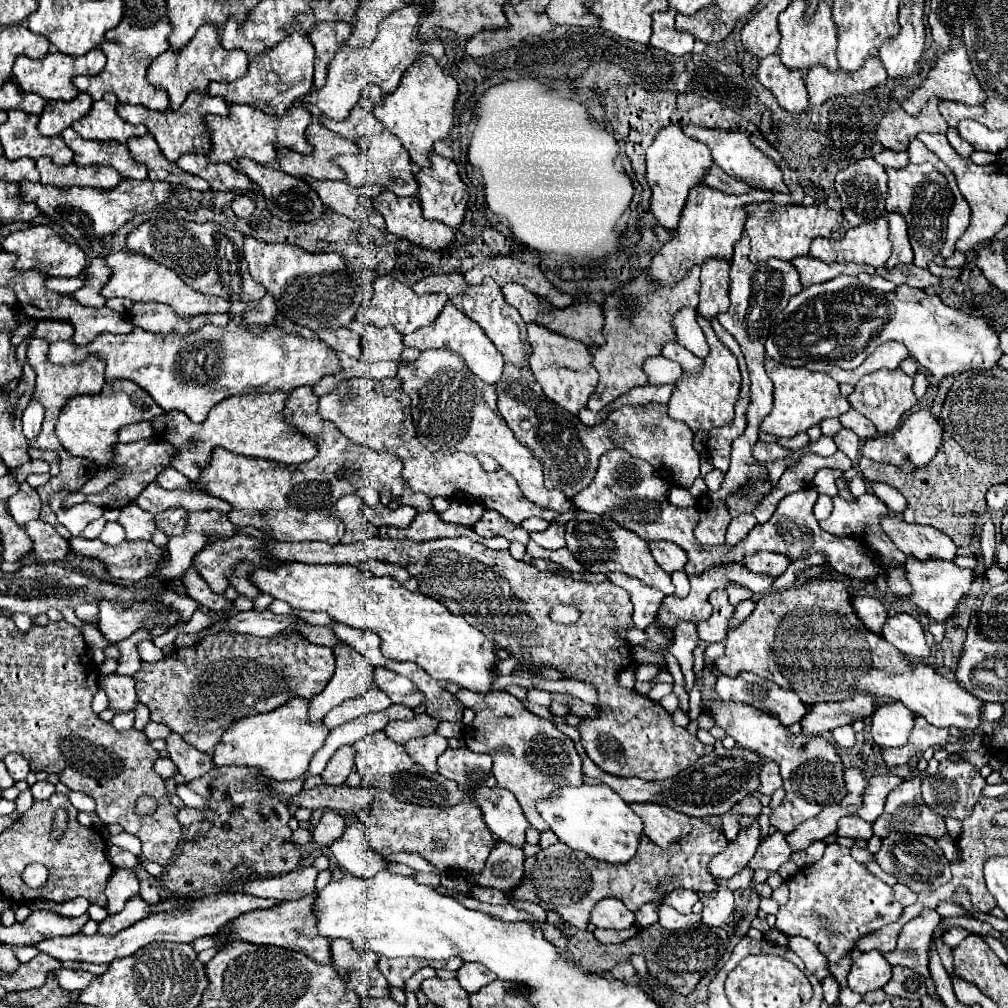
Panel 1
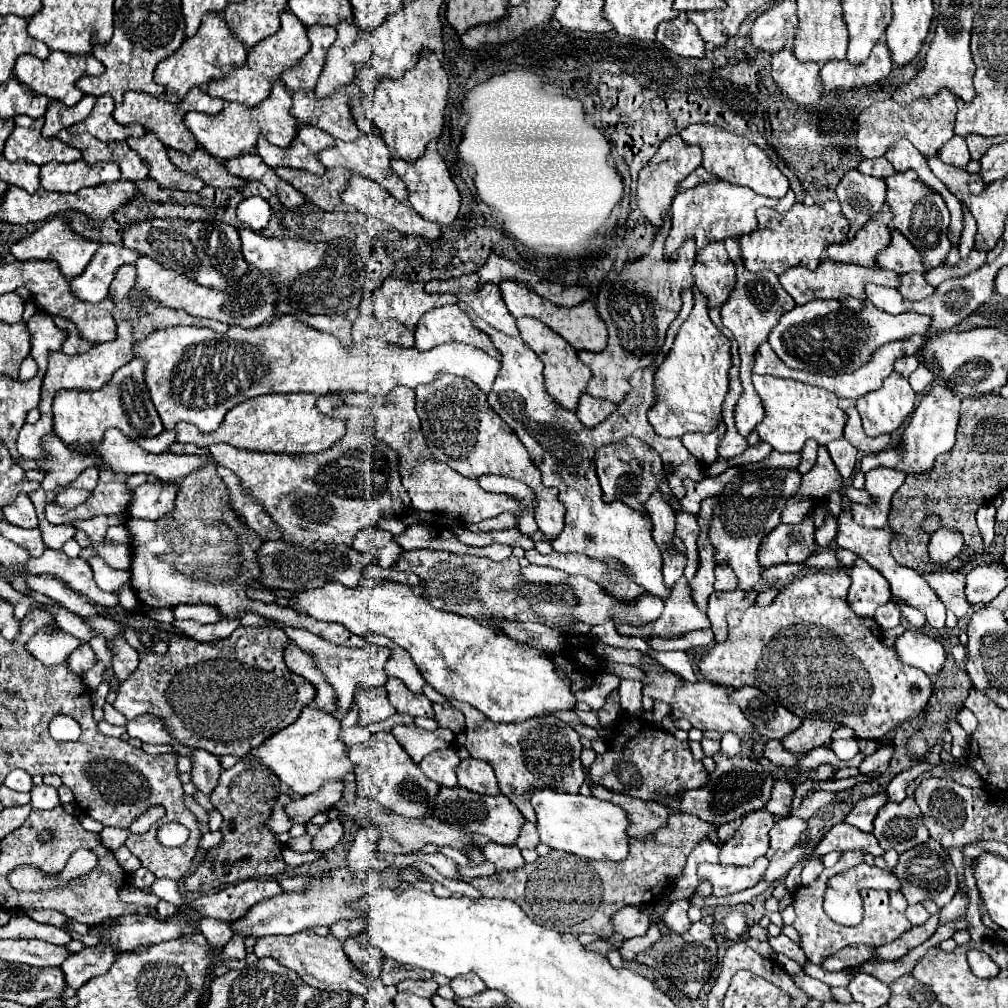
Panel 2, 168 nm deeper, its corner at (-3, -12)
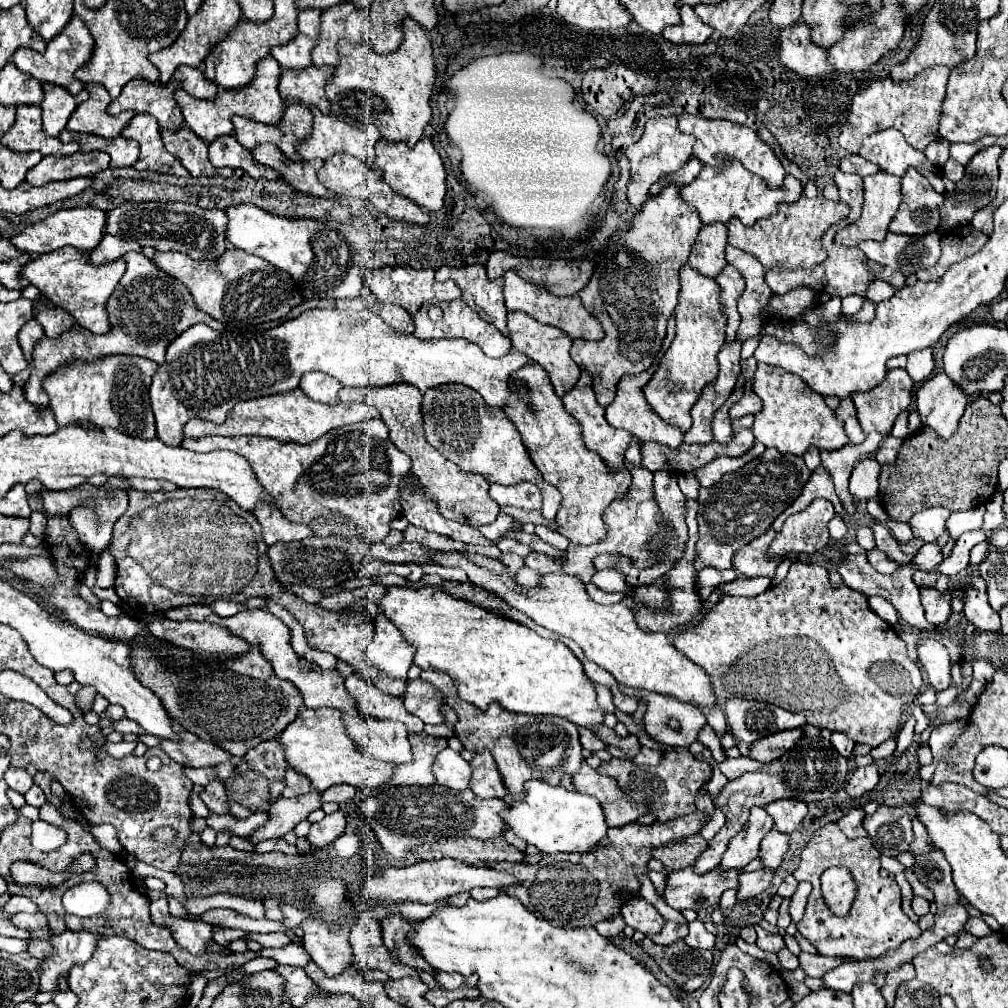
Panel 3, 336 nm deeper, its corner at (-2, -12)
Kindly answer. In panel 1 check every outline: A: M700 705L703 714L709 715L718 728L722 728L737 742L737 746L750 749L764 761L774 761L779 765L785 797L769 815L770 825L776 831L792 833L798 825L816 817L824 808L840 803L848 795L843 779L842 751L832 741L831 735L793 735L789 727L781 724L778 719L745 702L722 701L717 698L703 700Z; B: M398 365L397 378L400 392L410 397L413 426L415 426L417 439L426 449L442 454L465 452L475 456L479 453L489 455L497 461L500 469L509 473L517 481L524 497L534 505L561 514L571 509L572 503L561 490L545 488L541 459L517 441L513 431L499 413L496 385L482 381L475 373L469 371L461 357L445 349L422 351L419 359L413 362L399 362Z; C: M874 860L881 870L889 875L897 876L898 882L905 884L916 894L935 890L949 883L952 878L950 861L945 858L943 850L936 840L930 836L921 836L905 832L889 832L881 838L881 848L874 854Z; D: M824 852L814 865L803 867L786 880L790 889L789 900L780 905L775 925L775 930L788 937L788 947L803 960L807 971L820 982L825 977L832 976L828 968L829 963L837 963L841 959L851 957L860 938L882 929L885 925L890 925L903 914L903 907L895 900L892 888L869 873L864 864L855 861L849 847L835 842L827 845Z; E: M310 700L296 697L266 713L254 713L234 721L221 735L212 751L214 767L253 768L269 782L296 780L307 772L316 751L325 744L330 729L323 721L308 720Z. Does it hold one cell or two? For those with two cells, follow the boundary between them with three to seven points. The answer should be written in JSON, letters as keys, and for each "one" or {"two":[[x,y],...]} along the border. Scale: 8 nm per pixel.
{"A":"one","B":"one","C":"one","D":{"two":[[788,938],[795,935],[807,938],[829,962]]},"E":"one"}

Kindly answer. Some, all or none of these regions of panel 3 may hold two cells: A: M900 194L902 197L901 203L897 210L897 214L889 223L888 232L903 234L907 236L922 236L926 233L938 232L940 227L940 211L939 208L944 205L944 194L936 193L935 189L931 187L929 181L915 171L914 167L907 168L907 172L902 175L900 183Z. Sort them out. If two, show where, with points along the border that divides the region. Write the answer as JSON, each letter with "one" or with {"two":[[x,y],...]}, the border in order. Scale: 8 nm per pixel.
{"A":"one"}

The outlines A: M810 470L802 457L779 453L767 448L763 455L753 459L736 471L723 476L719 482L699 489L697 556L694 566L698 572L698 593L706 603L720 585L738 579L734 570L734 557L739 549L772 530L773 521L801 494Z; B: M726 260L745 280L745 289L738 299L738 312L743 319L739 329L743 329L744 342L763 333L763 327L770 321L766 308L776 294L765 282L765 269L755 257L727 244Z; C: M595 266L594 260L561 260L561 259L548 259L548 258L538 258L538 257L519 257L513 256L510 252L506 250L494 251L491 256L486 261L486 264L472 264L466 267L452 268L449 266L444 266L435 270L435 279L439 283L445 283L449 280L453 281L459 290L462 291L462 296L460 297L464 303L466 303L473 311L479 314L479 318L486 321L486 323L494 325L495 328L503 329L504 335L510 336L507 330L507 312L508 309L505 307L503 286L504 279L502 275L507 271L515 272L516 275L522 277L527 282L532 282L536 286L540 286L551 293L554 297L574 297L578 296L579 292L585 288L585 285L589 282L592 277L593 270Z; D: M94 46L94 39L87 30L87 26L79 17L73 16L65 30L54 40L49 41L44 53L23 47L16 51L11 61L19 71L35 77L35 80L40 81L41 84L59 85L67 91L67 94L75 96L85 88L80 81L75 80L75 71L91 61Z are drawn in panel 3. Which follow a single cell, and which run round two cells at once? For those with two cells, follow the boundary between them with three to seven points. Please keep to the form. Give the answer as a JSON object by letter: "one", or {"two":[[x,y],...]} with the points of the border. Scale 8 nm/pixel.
{"A":{"two":[[733,569],[703,567],[697,571]]},"B":"one","C":{"two":[[483,265],[485,275],[489,280],[498,276],[501,277]]},"D":"one"}

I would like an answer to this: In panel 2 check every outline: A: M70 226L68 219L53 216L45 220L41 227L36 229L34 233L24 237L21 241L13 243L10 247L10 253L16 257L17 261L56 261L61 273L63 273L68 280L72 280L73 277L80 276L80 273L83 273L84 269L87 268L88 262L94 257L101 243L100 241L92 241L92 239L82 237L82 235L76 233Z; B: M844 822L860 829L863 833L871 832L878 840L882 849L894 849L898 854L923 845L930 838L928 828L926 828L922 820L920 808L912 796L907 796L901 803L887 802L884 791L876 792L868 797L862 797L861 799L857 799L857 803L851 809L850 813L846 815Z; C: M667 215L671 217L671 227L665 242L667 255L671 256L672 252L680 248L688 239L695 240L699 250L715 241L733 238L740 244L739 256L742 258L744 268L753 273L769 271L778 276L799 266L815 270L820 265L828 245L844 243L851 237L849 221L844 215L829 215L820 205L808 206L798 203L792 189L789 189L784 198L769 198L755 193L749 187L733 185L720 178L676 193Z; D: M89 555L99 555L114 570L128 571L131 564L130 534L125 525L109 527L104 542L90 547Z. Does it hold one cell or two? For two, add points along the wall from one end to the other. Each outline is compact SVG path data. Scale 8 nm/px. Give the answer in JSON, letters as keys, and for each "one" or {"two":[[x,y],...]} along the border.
{"A":"one","B":{"two":[[886,801],[873,818],[871,832]]},"C":{"two":[[797,202],[784,212],[763,206],[756,213],[757,227],[742,234],[738,239]]},"D":{"two":[[102,542],[115,541],[129,545]]}}

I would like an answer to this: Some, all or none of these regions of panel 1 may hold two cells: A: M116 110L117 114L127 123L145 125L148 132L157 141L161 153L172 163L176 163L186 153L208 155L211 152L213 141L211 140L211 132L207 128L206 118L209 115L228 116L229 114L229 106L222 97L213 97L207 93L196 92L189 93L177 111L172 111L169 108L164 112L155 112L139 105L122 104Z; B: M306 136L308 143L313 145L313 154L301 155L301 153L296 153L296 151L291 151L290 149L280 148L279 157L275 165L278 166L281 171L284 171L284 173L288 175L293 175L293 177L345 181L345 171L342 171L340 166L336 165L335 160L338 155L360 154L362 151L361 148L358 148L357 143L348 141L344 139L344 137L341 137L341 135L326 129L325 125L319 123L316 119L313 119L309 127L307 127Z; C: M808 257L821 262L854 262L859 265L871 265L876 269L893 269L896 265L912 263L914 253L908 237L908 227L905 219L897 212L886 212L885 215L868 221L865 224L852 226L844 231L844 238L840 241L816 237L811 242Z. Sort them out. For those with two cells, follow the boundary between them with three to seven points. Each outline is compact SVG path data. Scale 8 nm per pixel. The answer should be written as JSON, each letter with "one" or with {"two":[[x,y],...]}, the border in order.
{"A":"one","B":"one","C":{"two":[[885,215],[887,238],[891,246],[890,254],[885,261],[887,266]]}}

